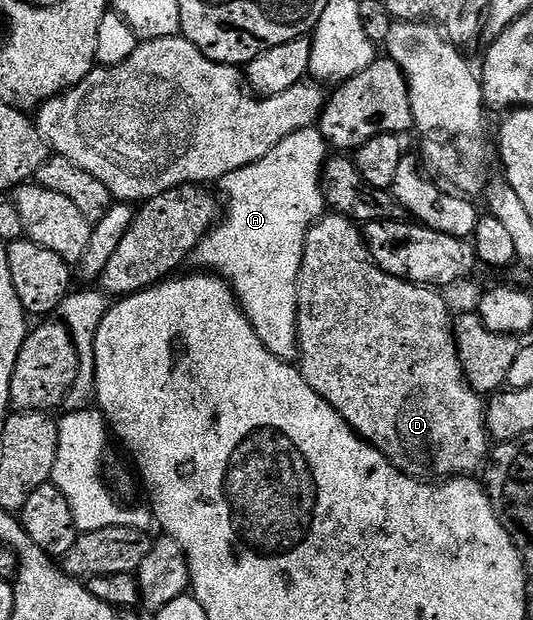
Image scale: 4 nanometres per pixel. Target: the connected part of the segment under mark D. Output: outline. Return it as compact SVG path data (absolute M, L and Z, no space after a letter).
M327 212L315 222L306 233L306 243L302 249L302 267L298 277L298 356L296 365L304 380L339 416L354 429L364 441L375 446L385 458L409 478L419 480L445 480L455 476L470 476L487 461L492 449L492 439L486 433L486 402L468 384L458 355L458 345L454 343L454 318L450 306L441 298L437 289L418 286L415 282L405 282L396 276L388 276L374 263L370 248L366 245L363 231L343 214Z

